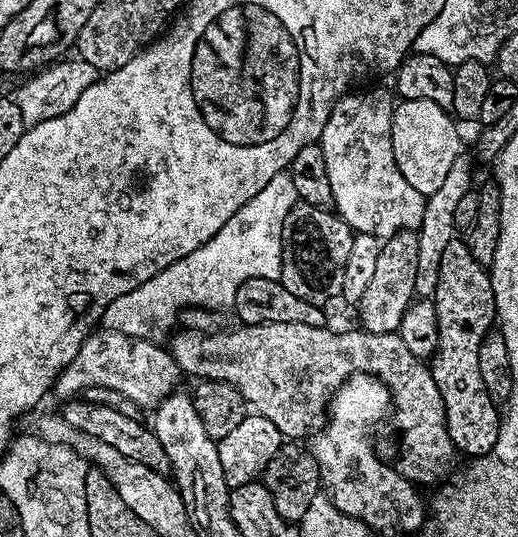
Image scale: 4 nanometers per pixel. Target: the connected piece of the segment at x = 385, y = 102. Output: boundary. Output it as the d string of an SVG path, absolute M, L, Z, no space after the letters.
M383 90L355 93L344 94L335 103L317 143L325 156L334 209L355 234L386 240L402 230L418 231L427 199L397 168L391 139L392 95Z

